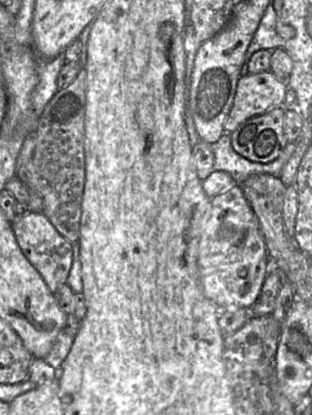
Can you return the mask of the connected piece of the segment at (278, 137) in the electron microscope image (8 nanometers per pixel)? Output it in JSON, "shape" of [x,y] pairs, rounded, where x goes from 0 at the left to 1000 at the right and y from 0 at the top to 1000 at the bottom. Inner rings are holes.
{"shape":[[[910,255],[792,287],[731,323],[747,359],[808,390],[856,395],[885,386],[926,342],[910,294]]]}

